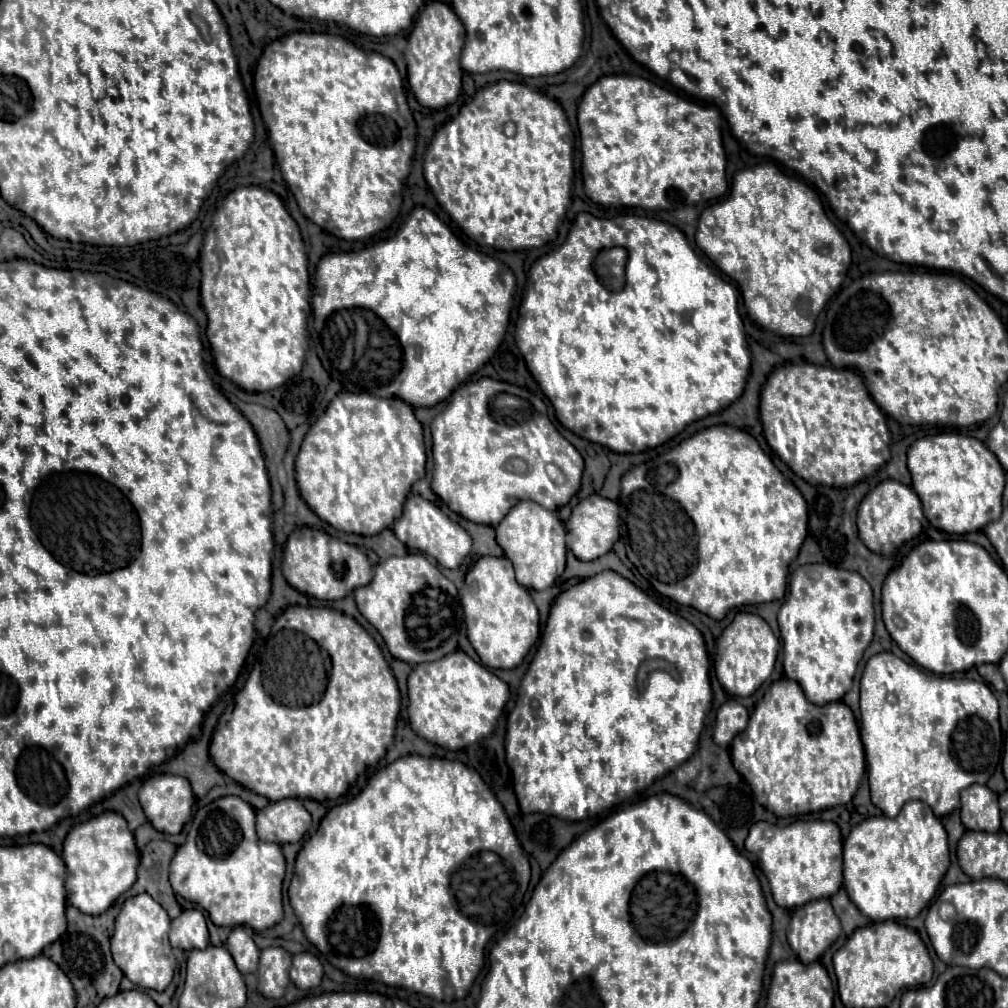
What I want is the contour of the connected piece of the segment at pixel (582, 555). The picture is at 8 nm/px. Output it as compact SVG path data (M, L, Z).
M591 494L573 508L565 528L567 550L573 552L577 560L583 562L597 560L599 556L607 554L619 540L619 505L613 500L601 498L599 494Z

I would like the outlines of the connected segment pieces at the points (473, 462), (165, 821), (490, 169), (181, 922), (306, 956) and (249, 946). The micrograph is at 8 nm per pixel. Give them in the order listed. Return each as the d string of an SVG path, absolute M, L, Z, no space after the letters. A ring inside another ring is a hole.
M489 377L461 384L448 399L441 414L437 414L433 418L431 432L433 432L433 460L435 460L431 490L455 514L459 514L461 518L471 520L475 524L497 526L501 522L501 518L519 500L533 500L533 502L545 506L547 510L555 512L561 506L565 506L581 486L581 474L583 474L581 454L575 450L573 444L569 444L555 430L555 426L547 418L547 406L543 404L543 400L519 386L499 382L499 380ZM509 458L523 458L529 464L529 472L515 474L515 472L505 470L505 462ZM547 464L555 464L565 472L567 482L563 486L557 486L555 482L551 482L551 478L545 472Z
M159 774L141 786L139 802L155 830L163 834L179 834L191 818L193 790L181 776Z
M503 80L503 82L497 82L497 84L491 84L491 86L481 88L481 90L477 92L477 96L459 110L457 118L453 118L451 122L447 122L445 126L441 126L441 128L435 132L431 144L429 144L427 152L425 152L423 176L425 176L431 192L435 194L437 202L447 210L447 214L453 218L453 222L461 228L461 232L463 232L469 240L477 242L479 246L485 246L485 244L487 244L487 246L491 246L491 248L495 248L495 250L505 250L505 252L539 248L539 246L543 246L543 244L547 244L547 242L553 240L553 228L555 228L555 238L557 238L559 222L561 222L561 218L563 218L563 214L565 214L565 210L567 210L567 206L569 206L569 202L571 202L573 132L571 132L571 126L569 126L569 122L567 122L567 116L565 116L563 108L561 108L555 100L539 94L537 90L531 90L531 88L525 86L525 84L515 84L515 82L509 84L507 80Z
M185 910L171 922L169 942L173 948L189 950L203 950L209 946L209 932L207 922L201 910Z
M301 952L301 954L293 956L291 980L295 982L297 988L301 988L301 990L317 988L321 984L321 976L323 976L323 966L317 960L317 956L313 956L309 952Z
M243 926L233 928L233 932L229 934L229 938L225 942L225 948L233 956L233 960L235 960L235 964L237 964L241 974L257 972L259 948L255 946L253 938L247 934L247 930Z

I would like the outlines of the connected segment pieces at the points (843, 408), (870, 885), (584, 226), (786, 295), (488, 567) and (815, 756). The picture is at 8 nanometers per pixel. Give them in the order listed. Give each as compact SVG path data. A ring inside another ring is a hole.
M815 364L779 366L767 378L759 412L771 450L811 486L853 486L891 458L885 416L853 370Z
M911 800L907 802L895 818L875 816L857 824L843 844L843 886L849 900L857 910L873 922L897 920L897 918L915 918L935 896L939 884L949 868L949 844L947 832L941 820L931 812L925 802Z
M587 212L577 214L575 224L572 225L565 244L539 258L531 266L529 288L523 298L523 308L519 310L515 340L517 340L517 348L521 350L521 354L525 358L529 372L541 386L543 394L551 400L557 420L567 430L575 432L577 436L581 436L589 442L607 446L609 450L619 452L619 454L637 454L637 452L645 452L649 448L657 448L657 446L665 444L667 440L671 440L673 436L677 436L687 424L701 420L709 414L725 410L743 394L749 366L751 366L751 358L747 352L747 340L745 340L745 332L743 332L743 322L737 312L737 290L733 288L733 284L725 282L723 278L715 276L709 270L709 266L693 252L693 248L689 246L687 238L681 230L677 230L671 224L651 220L651 218L641 218L641 216L617 216L611 220L601 220ZM617 246L621 246L629 252L627 266L625 266L625 288L621 288L619 292L609 292L605 286L600 284L599 278L595 274L595 268L593 268L593 262L601 250L617 248Z
M772 163L733 176L731 194L701 212L695 242L739 286L749 316L777 336L809 336L817 314L840 290L851 262L849 244L825 216L819 194L803 182L783 176Z
M483 556L465 576L461 588L461 606L467 624L467 636L481 662L489 668L515 668L523 662L525 654L540 639L539 614L537 606L517 580L511 562L501 556Z
M781 678L769 686L763 700L755 706L755 712L745 728L745 748L743 732L737 734L731 746L731 758L737 772L747 780L759 804L763 804L775 816L799 816L821 812L847 804L865 774L865 752L859 738L859 728L855 716L843 702L831 702L825 706L811 704L801 686L793 680Z

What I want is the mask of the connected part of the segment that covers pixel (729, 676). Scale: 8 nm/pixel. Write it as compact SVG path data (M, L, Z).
M739 612L717 640L717 654L713 662L717 680L731 696L751 696L771 676L777 660L777 650L779 642L769 624L761 616Z

